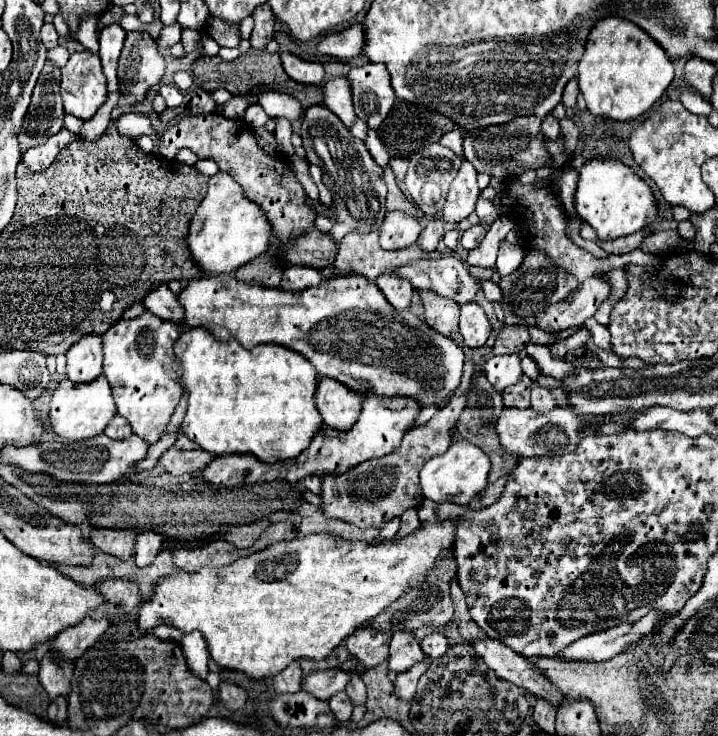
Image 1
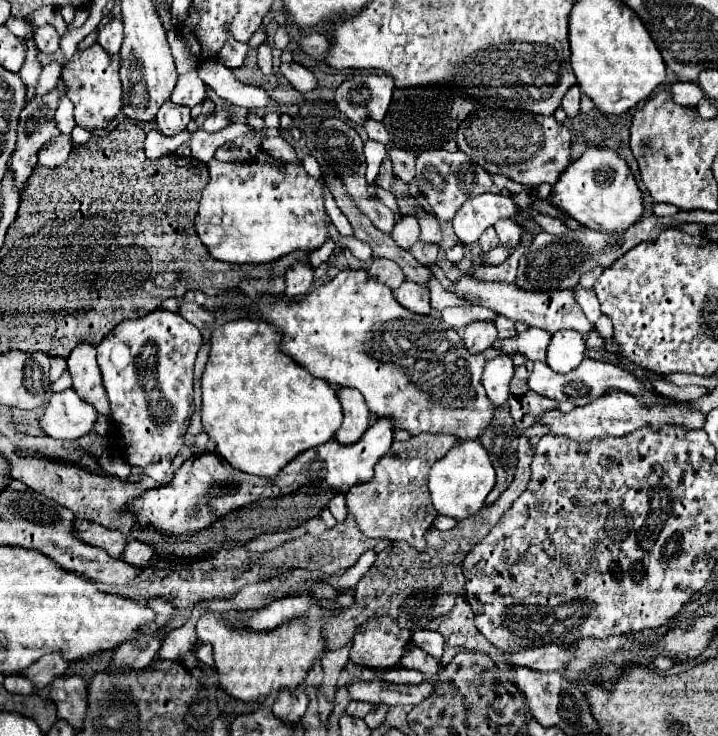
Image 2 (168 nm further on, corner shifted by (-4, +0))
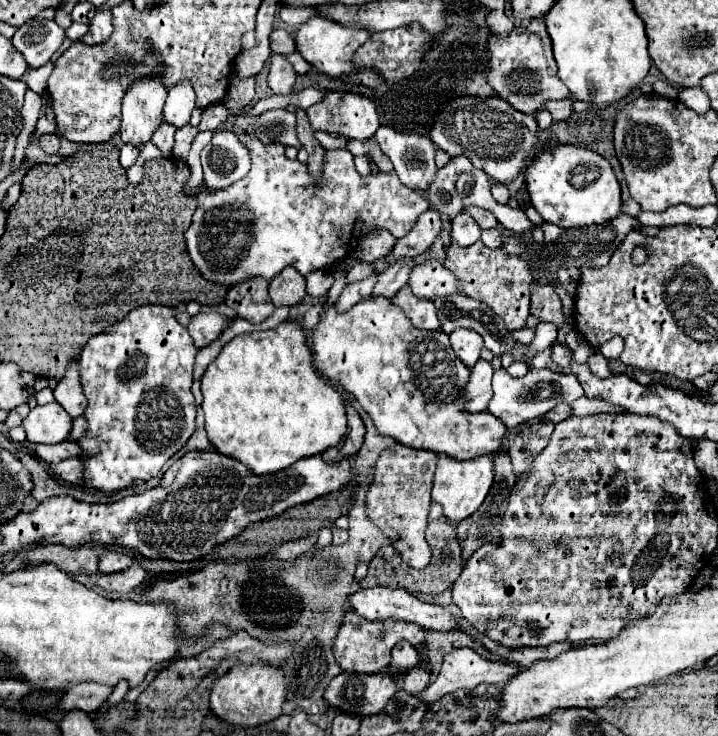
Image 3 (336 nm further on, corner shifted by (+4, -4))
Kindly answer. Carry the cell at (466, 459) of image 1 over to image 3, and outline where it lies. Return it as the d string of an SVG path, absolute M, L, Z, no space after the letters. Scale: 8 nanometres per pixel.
M439 456L437 470L435 470L435 482L433 482L433 494L431 498L443 506L443 514L451 522L461 522L467 516L471 516L485 500L493 486L493 458L481 456L477 460L451 460L449 456Z

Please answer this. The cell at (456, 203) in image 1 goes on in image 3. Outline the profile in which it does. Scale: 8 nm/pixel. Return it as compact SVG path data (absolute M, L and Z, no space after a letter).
M461 212L451 222L451 236L457 244L469 246L481 238L481 228L477 228L477 222L471 216Z

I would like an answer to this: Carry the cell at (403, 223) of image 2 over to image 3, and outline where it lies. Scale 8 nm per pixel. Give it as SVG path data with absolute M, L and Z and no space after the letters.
M431 208L431 210L427 210L427 212L423 212L419 216L417 224L413 226L413 230L407 236L403 236L403 238L397 240L397 244L393 248L393 256L397 260L401 260L405 256L415 258L415 256L427 252L429 246L437 240L439 232L441 232L441 218Z

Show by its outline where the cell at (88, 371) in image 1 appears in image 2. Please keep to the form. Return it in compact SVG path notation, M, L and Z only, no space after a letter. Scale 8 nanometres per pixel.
M79 344L67 358L69 372L73 376L73 388L77 394L91 402L99 414L111 416L109 400L101 384L101 370L97 368L97 350L93 344Z

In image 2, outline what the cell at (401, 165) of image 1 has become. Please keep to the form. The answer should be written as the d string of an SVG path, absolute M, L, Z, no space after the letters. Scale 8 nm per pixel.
M399 148L391 150L391 162L393 162L393 172L403 180L411 182L415 176L415 154L403 152Z

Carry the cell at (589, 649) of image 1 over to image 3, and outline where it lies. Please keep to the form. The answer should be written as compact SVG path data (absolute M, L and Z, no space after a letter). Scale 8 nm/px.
M459 648L459 650L453 650L451 654L445 656L443 660L443 666L441 666L441 672L437 676L437 680L427 686L419 698L425 702L425 704L431 704L431 702L437 702L441 696L449 694L449 692L455 692L457 688L475 688L477 684L497 684L497 686L505 686L515 674L517 674L519 666L513 664L513 662L505 662L505 664L499 664L499 662L489 662L485 660L483 656L479 656L477 652L469 650L469 648Z

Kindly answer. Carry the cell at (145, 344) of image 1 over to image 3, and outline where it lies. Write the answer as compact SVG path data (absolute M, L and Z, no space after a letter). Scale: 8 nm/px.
M141 306L123 320L93 336L79 358L79 380L87 398L85 434L77 440L83 462L83 486L115 492L127 488L135 480L149 480L159 474L163 464L179 452L195 432L195 398L191 394L193 366L197 348L175 318L173 308Z

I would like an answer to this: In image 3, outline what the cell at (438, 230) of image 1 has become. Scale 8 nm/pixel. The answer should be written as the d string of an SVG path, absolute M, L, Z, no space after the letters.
M403 258L399 262L395 262L393 266L389 266L385 272L381 272L377 276L377 284L373 288L371 296L385 296L385 298L393 298L409 280L409 272L413 270L415 262L411 258Z

